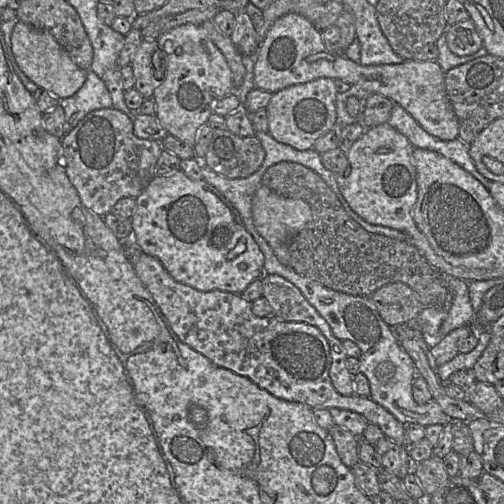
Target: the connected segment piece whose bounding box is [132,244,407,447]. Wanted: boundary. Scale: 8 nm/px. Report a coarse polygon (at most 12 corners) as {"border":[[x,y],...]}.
{"border":[[132,265],[179,340],[282,400],[357,412],[407,447],[370,397],[343,396],[317,327],[240,294]]}

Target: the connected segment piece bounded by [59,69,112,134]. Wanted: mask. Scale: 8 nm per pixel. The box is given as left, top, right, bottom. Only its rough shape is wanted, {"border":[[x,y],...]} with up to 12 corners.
{"border":[[91,69],[81,88],[59,100],[64,134],[89,112],[111,108],[105,83]]}

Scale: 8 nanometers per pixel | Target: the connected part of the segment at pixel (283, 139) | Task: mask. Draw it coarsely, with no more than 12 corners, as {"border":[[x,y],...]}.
{"border":[[331,78],[292,85],[266,106],[268,133],[304,151],[336,123]]}

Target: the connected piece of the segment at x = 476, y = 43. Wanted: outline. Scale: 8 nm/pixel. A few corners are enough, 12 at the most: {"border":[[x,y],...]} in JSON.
{"border":[[471,19],[450,25],[446,37],[457,56],[472,55],[483,40]]}

